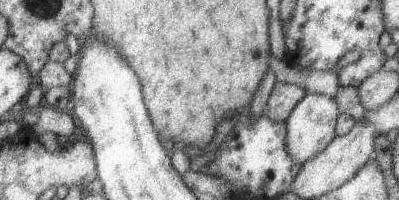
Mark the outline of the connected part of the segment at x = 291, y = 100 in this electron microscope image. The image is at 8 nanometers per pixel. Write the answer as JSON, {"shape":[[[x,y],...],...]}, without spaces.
{"shape":[[[275,81],[266,101],[265,116],[276,123],[285,123],[295,105],[305,96],[305,91],[293,83]]]}

